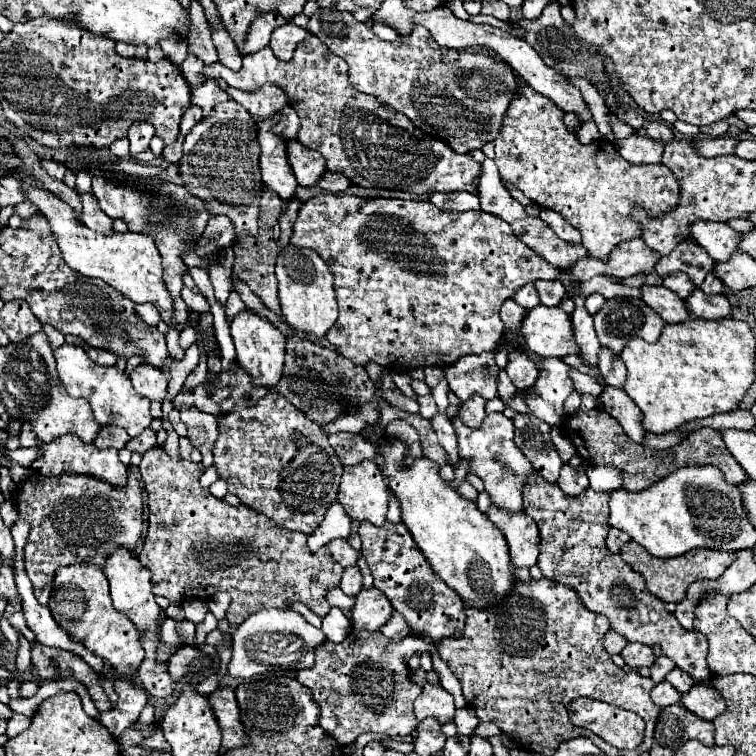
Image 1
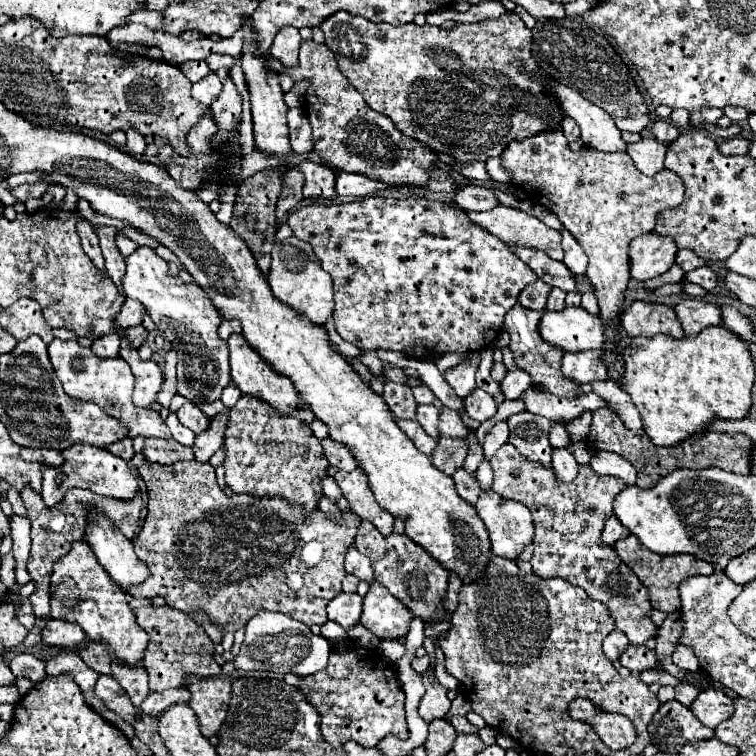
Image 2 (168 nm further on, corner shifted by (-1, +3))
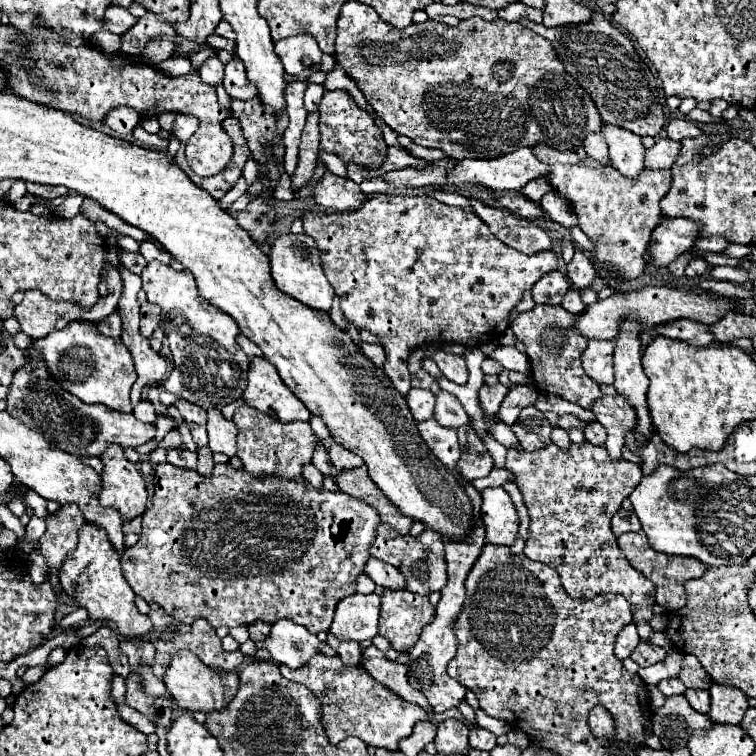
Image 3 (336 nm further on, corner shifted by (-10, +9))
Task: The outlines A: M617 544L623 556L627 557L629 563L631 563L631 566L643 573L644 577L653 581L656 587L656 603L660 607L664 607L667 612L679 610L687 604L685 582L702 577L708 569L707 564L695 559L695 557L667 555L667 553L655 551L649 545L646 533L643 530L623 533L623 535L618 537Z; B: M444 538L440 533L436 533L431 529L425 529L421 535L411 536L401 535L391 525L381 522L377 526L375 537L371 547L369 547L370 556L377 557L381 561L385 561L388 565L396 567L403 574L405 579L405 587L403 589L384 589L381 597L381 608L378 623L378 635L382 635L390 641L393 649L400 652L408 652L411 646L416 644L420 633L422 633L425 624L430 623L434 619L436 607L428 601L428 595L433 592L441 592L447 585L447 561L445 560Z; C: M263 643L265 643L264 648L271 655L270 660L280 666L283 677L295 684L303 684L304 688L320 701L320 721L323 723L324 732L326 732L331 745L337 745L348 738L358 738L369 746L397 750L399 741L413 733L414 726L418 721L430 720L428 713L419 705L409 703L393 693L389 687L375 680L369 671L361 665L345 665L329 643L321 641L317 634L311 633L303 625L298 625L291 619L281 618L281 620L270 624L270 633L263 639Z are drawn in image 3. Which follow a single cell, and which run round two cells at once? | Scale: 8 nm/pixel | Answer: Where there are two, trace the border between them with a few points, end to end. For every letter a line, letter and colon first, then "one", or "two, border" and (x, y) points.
A: one
B: two, border (403, 588), (415, 593), (426, 596)
C: two, border (336, 654), (313, 656), (294, 669), (284, 664), (280, 666)

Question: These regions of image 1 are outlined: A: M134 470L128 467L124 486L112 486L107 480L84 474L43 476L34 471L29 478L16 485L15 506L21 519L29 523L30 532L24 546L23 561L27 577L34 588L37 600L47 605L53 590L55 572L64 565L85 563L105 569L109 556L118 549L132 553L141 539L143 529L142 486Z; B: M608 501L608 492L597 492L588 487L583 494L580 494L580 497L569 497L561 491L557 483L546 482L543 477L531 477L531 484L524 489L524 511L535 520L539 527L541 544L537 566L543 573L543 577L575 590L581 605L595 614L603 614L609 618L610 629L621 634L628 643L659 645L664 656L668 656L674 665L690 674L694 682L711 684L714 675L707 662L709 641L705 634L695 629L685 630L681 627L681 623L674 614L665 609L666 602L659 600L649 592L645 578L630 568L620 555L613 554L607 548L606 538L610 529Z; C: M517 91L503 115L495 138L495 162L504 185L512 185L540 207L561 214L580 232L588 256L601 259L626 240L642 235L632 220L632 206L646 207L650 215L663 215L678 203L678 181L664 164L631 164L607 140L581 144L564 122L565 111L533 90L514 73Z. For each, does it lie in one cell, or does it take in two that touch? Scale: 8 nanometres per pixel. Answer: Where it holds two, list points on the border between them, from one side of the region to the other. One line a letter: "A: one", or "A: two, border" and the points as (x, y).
A: one
B: one
C: one

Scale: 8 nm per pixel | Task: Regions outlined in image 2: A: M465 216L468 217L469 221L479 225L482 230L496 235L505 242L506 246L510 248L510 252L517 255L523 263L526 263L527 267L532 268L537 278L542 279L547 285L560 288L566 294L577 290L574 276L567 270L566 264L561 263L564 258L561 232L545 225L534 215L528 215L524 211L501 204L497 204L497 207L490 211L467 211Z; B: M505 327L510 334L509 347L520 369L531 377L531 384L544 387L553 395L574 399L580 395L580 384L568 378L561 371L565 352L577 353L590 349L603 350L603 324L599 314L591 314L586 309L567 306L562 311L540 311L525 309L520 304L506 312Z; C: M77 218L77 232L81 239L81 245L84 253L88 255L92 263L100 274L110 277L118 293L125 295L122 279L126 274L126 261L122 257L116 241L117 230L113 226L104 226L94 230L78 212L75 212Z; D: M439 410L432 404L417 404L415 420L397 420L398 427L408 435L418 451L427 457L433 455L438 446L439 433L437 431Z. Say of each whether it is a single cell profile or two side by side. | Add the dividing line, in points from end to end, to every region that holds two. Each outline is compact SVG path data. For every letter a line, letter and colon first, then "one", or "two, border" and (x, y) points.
A: two, border (505, 243), (516, 243), (542, 250), (560, 262)
B: two, border (543, 311), (538, 325), (539, 334), (551, 345), (565, 351)
C: two, border (95, 231), (104, 260), (106, 274)
D: two, border (414, 420), (428, 434), (437, 438)

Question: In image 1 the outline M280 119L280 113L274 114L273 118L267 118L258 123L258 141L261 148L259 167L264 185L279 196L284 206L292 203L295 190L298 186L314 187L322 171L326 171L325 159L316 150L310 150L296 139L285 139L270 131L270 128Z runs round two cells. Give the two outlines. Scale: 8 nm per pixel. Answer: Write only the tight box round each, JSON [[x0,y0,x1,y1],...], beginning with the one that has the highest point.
[[258,113,300,206],[286,139,326,187]]

